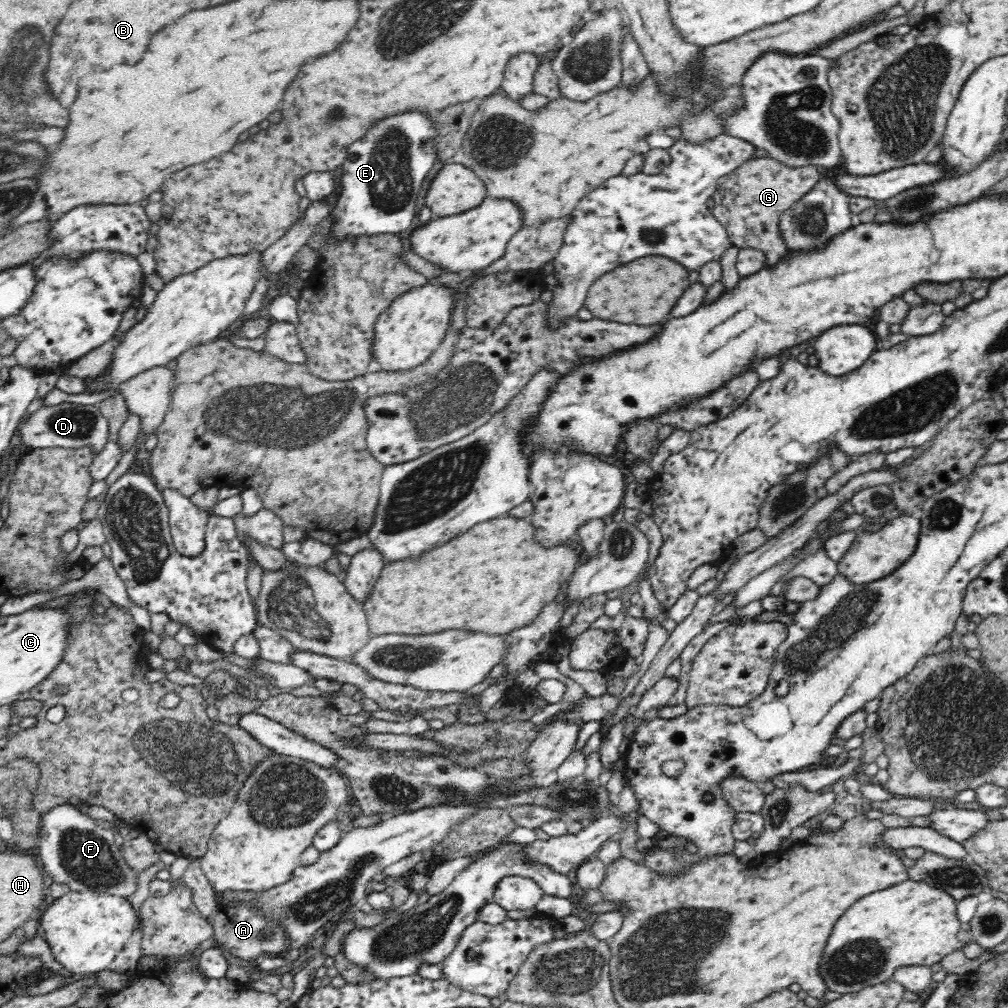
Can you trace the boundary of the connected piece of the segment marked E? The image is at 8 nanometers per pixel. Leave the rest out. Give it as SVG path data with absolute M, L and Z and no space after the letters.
M406 112L402 116L394 116L394 118L386 118L382 122L378 122L376 126L372 126L366 134L366 138L354 142L349 146L348 156L344 161L344 174L340 178L342 184L342 192L335 208L331 212L335 225L333 226L333 234L337 238L342 236L372 236L374 234L398 234L412 227L414 216L416 214L416 202L418 202L418 194L420 186L426 178L426 174L432 170L436 155L434 155L434 147L432 147L432 138L437 137L432 120L428 114L418 114L418 112Z

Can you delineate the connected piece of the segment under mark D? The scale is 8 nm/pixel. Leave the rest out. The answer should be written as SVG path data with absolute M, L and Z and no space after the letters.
M63 402L52 407L40 407L20 426L20 434L22 434L23 443L30 446L31 449L90 447L94 456L114 438L110 434L109 422L100 412L100 402L92 405Z

